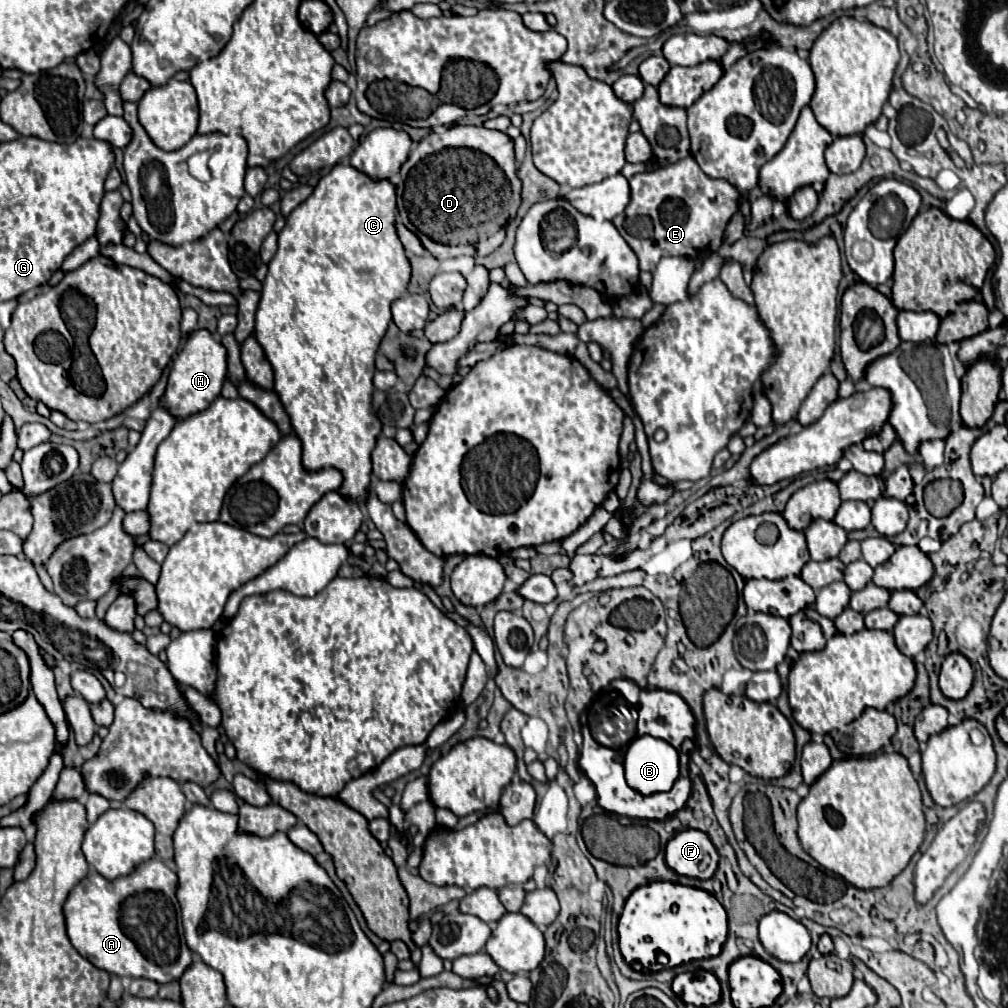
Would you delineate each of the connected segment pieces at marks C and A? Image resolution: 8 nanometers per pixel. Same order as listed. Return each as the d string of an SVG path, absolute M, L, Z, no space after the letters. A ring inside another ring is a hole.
M339 163L331 169L329 175L325 175L319 181L315 191L311 193L311 197L307 201L303 201L299 207L295 207L291 211L291 215L287 217L287 225L279 233L279 249L277 249L275 257L271 259L269 273L263 281L263 291L261 291L261 299L259 299L259 307L257 307L257 315L255 315L255 339L263 347L265 357L275 371L273 391L279 391L279 399L283 399L283 407L287 407L287 415L291 415L291 427L303 445L303 467L307 473L321 471L325 467L335 467L337 471L341 471L343 483L337 491L339 491L339 495L343 495L345 499L351 499L351 501L365 501L369 495L369 489L371 489L371 451L381 433L379 417L373 413L373 405L371 405L375 353L377 353L379 343L391 321L389 307L395 299L399 299L407 291L409 275L411 275L411 267L409 267L403 245L395 231L395 185L391 181L373 183L367 175L353 169L351 165Z
M149 859L131 875L115 881L91 871L65 903L67 933L73 947L95 967L119 977L131 977L131 967L143 965L133 977L147 977L159 985L179 981L191 965L193 953L185 943L175 887L179 887L175 871L159 859Z

